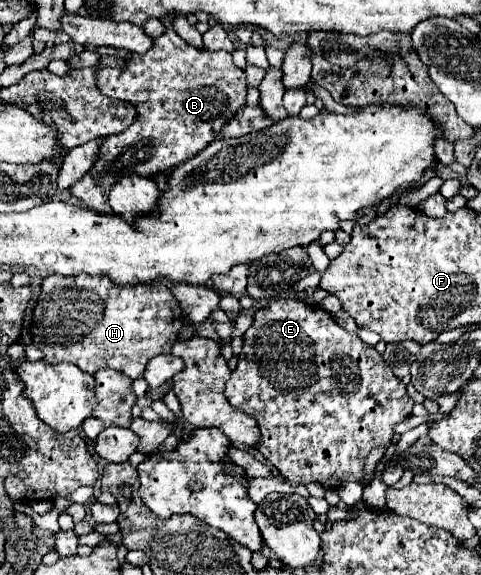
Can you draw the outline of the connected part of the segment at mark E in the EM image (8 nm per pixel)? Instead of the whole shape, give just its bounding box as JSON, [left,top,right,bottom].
[225,297,415,489]

